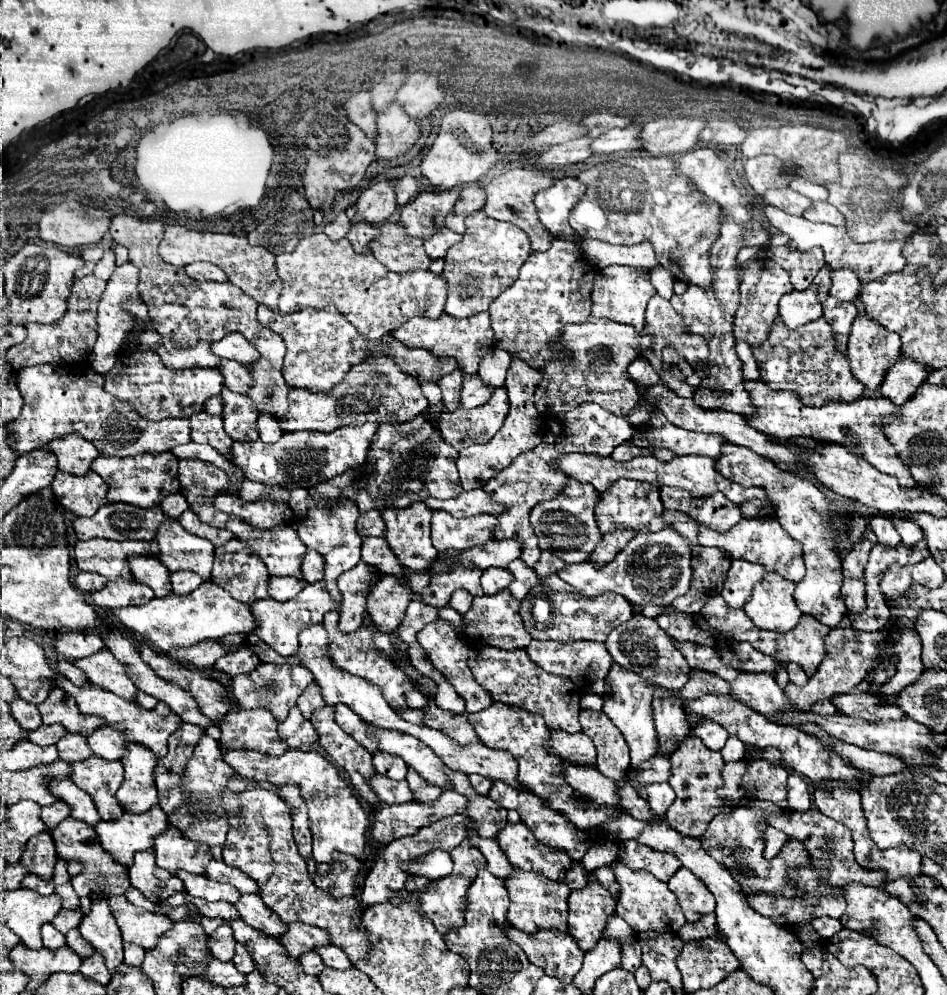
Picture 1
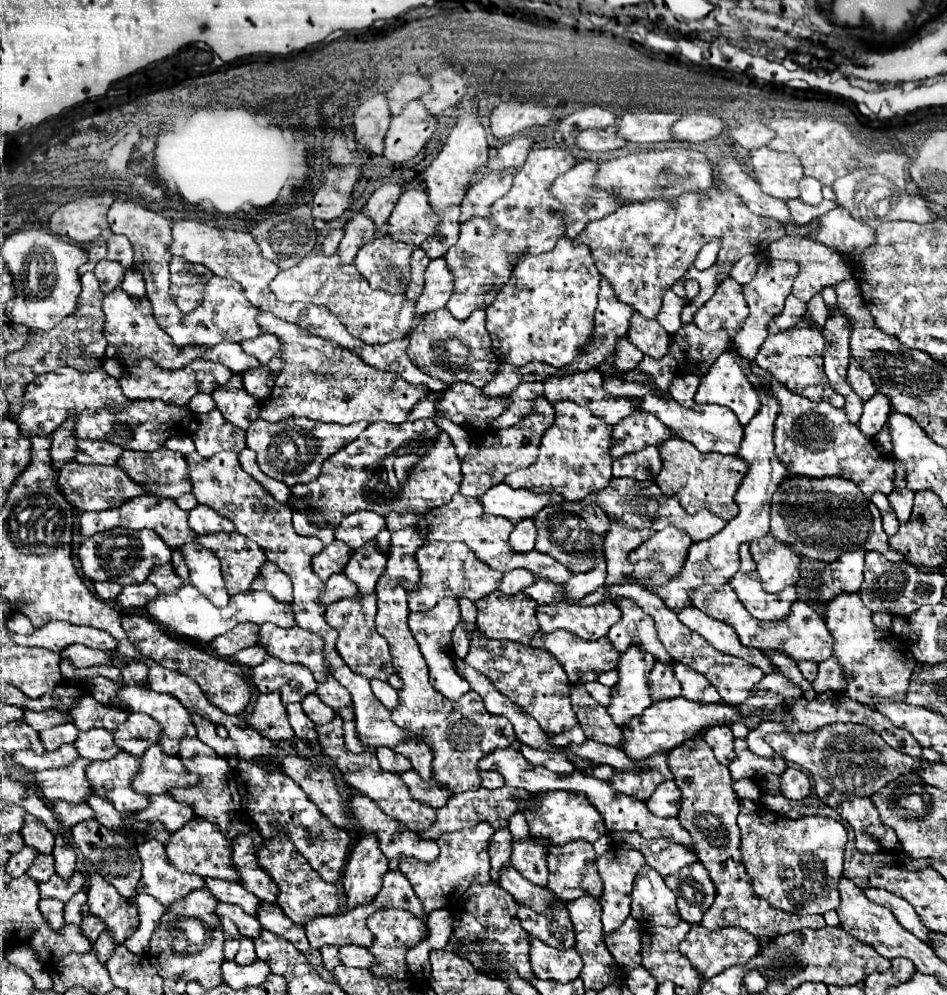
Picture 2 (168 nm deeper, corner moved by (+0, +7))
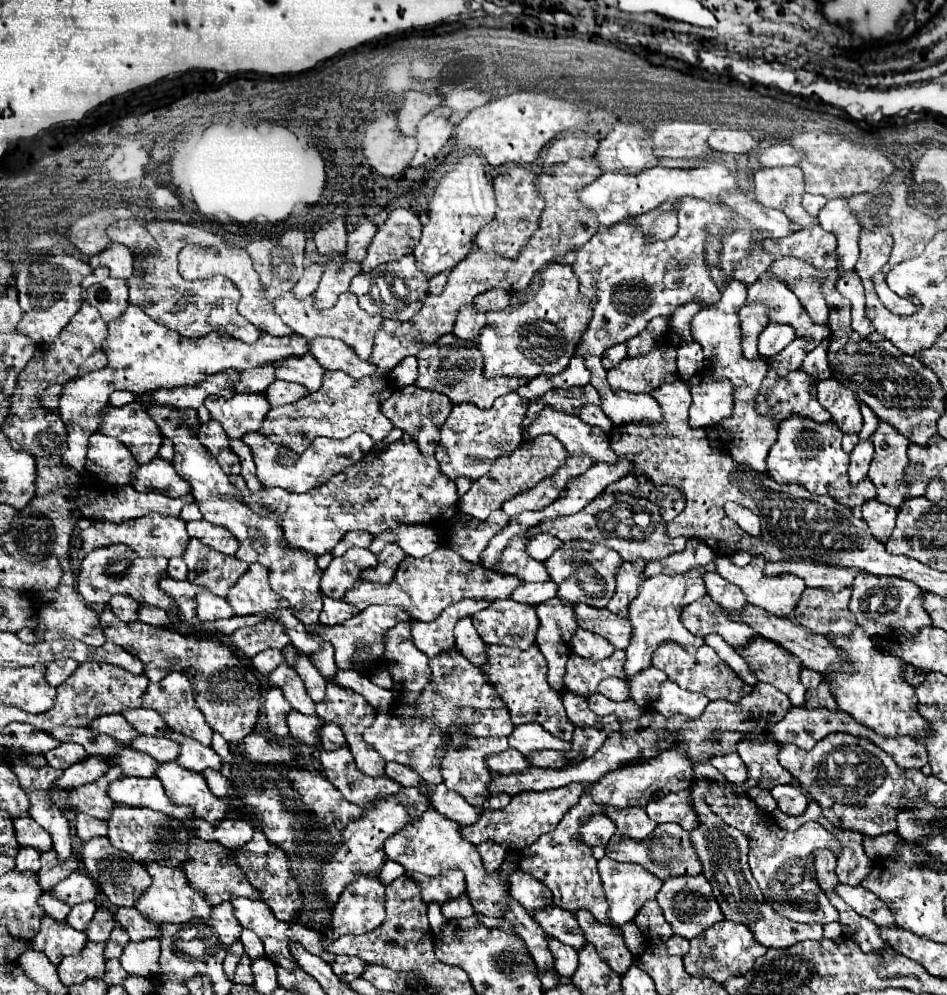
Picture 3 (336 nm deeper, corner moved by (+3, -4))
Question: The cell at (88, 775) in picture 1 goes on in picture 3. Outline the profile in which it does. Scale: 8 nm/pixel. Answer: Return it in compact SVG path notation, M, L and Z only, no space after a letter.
M124 776L110 784L108 794L116 804L148 806L148 808L164 812L166 816L172 816L172 818L196 820L196 816L194 816L194 812L190 812L190 808L170 804L170 798L166 796L166 792L162 792L162 782L158 778Z

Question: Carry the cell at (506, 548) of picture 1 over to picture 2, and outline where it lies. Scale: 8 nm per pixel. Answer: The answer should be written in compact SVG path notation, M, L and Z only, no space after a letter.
M533 519L521 521L515 525L515 529L509 535L509 547L515 553L529 553L535 547L535 537L537 537L537 527Z

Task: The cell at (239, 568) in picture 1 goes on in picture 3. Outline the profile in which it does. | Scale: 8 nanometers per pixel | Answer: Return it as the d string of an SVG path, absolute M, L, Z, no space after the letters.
M197 538L190 539L182 558L188 566L188 582L206 586L216 596L226 596L236 580L248 570L246 562L236 556L220 554Z

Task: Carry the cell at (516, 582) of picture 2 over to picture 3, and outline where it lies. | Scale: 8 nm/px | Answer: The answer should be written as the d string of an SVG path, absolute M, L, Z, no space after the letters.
M552 580L538 582L538 584L530 582L530 584L518 586L512 594L512 600L522 602L522 604L530 604L530 606L538 606L538 604L554 598L556 592L558 592L558 586Z

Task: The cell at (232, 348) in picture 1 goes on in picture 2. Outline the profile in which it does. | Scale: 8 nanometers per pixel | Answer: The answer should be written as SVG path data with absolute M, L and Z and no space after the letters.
M263 333L263 335L259 335L257 339L241 341L241 347L243 347L245 353L253 355L261 365L265 365L271 357L279 355L279 347L281 347L281 343L279 343L279 339L277 339L275 335L271 335L271 333Z

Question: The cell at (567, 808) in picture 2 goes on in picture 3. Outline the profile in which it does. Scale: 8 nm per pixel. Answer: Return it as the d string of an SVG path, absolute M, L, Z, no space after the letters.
M594 814L590 816L582 828L580 836L588 846L606 846L608 840L616 834L616 824L606 814Z

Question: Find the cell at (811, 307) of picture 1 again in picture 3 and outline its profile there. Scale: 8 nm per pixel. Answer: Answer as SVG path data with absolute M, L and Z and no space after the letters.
M768 324L758 338L760 358L768 358L784 350L794 340L794 328L786 324Z

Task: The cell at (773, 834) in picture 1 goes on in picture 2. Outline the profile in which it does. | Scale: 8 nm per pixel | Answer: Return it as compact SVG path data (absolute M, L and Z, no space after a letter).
M739 801L739 817L737 825L741 829L741 857L745 871L751 877L753 893L761 899L765 899L775 909L783 909L797 915L809 915L809 913L827 913L837 909L839 905L839 881L843 877L843 849L847 845L847 829L843 823L831 817L801 817L797 821L781 817L769 809L765 809L761 803L753 801Z

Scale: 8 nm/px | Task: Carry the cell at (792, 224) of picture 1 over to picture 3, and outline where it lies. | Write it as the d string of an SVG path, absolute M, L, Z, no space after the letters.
M710 162L710 164L706 164L702 168L694 168L694 170L672 170L672 168L656 166L656 168L650 168L640 174L604 172L598 180L594 180L586 188L582 188L578 192L578 196L588 208L592 208L596 212L598 222L602 226L614 226L620 218L644 214L644 212L660 206L664 200L672 200L672 198L694 196L694 198L702 198L708 202L720 202L718 200L720 192L724 192L726 188L734 190L736 186L738 186L736 176L724 164Z

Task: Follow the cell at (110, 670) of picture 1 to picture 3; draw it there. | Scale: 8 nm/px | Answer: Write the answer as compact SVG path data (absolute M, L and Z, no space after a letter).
M54 660L46 664L46 682L50 686L60 686L76 668L78 664L74 660Z

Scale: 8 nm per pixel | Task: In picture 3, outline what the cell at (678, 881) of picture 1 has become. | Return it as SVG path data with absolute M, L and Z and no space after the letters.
M698 874L698 876L676 876L676 878L666 880L664 886L660 888L656 900L662 908L666 922L672 926L672 932L682 936L682 938L688 938L688 940L702 934L706 928L710 928L712 924L716 924L724 918L716 898L712 896L712 886L708 884L708 880L702 874Z

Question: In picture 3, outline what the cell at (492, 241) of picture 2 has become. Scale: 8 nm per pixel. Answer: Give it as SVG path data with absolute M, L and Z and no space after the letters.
M466 306L460 312L460 316L458 316L456 324L454 324L454 332L452 334L458 340L462 340L462 342L474 342L478 338L478 334L480 334L484 324L486 324L486 316L484 314L474 314L472 306Z

